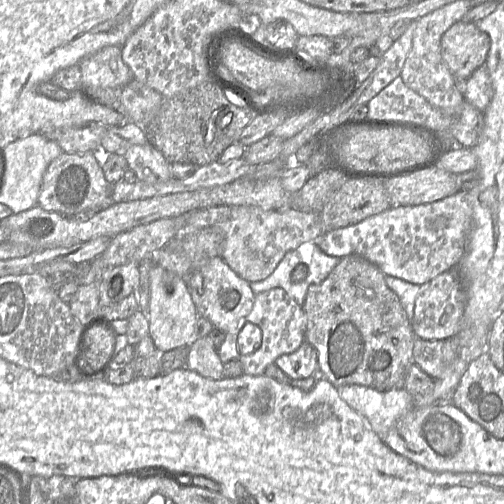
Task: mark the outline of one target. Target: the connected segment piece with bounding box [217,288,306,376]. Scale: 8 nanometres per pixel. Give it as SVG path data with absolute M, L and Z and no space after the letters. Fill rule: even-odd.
M274 288L256 295L250 314L241 320L232 332L226 333L225 340L217 349L217 353L223 364L240 361L245 374L264 375L266 368L270 364L275 364L278 357L295 352L306 341L305 330L306 316L303 306L298 305L283 289ZM246 323L257 325L262 333L260 347L247 355L242 354L237 347L237 337Z

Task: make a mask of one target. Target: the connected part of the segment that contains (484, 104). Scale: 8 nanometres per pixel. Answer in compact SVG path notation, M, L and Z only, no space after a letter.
M486 65L476 69L460 86L465 101L484 113L493 97L492 82Z

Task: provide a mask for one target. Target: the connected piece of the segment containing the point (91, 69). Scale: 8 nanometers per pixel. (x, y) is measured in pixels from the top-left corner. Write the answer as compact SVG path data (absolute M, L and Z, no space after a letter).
M106 46L77 63L83 77L83 92L92 100L116 109L120 90L133 78L133 73L124 62L120 46Z

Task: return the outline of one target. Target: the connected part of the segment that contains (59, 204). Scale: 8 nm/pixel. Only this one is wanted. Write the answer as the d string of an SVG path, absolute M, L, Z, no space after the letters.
M63 151L50 162L44 172L37 206L64 216L73 216L81 212L96 213L114 204L111 188L112 184L106 180L100 162L91 152Z

